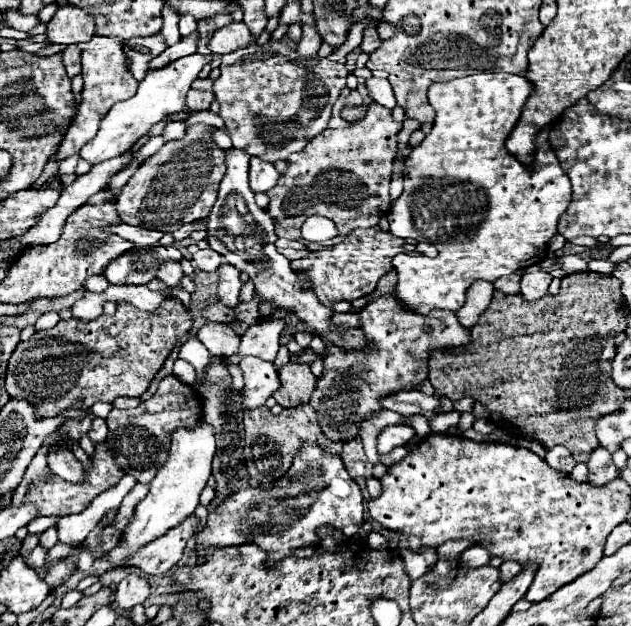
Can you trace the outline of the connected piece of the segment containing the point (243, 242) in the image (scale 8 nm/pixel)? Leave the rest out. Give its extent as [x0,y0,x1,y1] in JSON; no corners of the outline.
[207,149,367,351]

